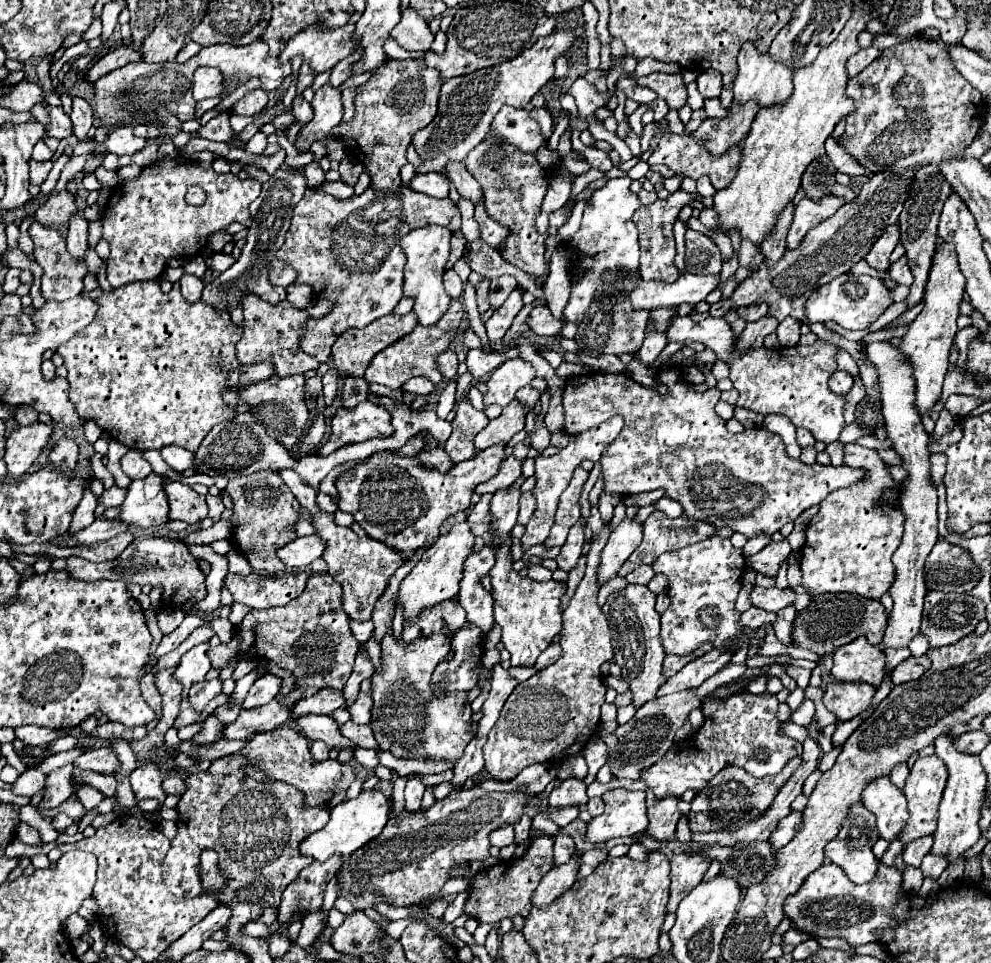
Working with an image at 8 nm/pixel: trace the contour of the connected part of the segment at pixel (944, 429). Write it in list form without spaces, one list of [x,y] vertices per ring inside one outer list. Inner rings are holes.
[[[944,409],[944,411],[940,411],[940,419],[936,421],[936,427],[934,427],[934,431],[930,433],[930,437],[934,439],[934,441],[938,441],[940,437],[944,437],[948,431],[952,431],[952,427],[954,427],[954,417]]]

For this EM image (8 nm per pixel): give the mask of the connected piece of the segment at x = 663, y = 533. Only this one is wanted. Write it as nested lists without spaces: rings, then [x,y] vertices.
[[[654,511],[646,521],[644,521],[644,539],[642,543],[638,545],[638,549],[626,559],[626,563],[622,565],[622,571],[620,571],[620,577],[626,577],[630,571],[634,571],[636,567],[640,565],[652,565],[662,553],[666,551],[676,551],[676,549],[682,549],[682,547],[688,547],[688,545],[694,545],[694,543],[700,543],[708,537],[730,537],[732,531],[730,529],[716,529],[716,527],[710,527],[710,523],[702,523],[702,521],[694,521],[694,519],[688,519],[686,515],[678,517],[678,519],[670,519],[666,517],[664,513],[660,511]]]

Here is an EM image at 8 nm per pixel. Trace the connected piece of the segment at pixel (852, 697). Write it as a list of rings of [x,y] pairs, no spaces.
[[[834,681],[826,685],[824,705],[832,711],[838,721],[850,721],[852,717],[866,711],[876,695],[876,687],[870,683],[842,683]]]

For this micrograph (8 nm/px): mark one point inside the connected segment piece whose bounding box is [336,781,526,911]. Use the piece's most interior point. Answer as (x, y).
(410, 861)

